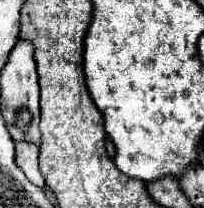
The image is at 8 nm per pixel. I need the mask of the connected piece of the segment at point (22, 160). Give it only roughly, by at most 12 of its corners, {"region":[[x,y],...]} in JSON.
{"region":[[16,142],[16,164],[32,184],[42,188],[38,168],[40,148]]}

